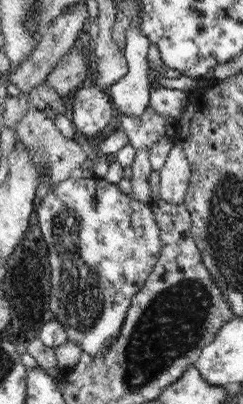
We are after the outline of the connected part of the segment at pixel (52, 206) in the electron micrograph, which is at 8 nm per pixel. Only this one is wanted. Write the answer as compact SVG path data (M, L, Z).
M82 176L81 178L69 177L63 182L55 184L45 198L38 202L35 212L38 216L42 237L45 239L49 249L48 257L51 267L51 302L49 303L49 308L53 314L56 314L57 318L55 320L64 325L67 330L68 341L78 344L82 348L82 352L100 358L111 347L113 340L119 338L133 298L141 291L144 283L148 280L148 276L155 270L156 263L159 262L160 251L163 250L163 241L160 239L160 226L157 225L156 217L153 216L152 205L141 202L133 193L123 194L112 181L104 178L97 179L95 176Z

